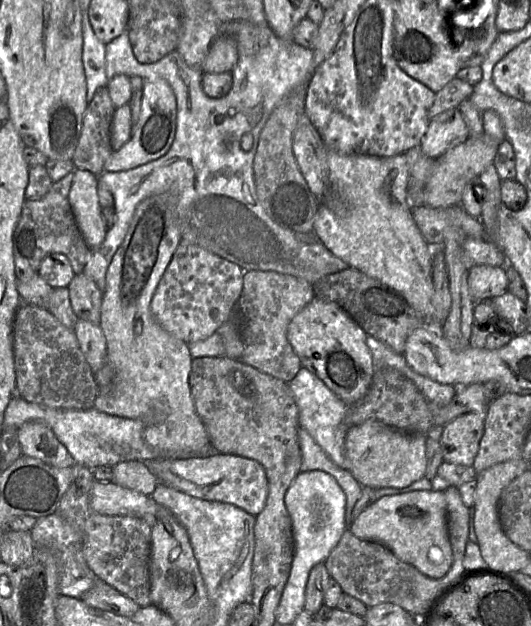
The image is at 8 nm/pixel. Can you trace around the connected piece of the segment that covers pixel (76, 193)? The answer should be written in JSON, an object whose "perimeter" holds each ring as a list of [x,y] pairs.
{"perimeter":[[[75,169],[69,193],[69,202],[78,228],[89,248],[100,246],[107,234],[98,198],[98,177],[93,173]]]}

